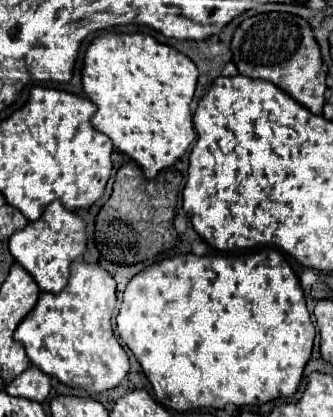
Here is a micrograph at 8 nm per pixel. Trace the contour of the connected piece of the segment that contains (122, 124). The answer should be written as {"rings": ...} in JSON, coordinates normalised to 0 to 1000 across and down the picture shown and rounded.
{"rings":[[[408,79],[408,84],[306,84],[270,103],[246,161],[246,204],[258,233],[294,257],[276,281],[276,300],[324,324],[342,353],[390,372],[432,410],[438,424],[468,424],[486,405],[523,396],[559,357],[583,343],[589,319],[577,305],[571,247],[589,218],[595,165],[589,156],[541,122],[474,103],[462,89]]]}

